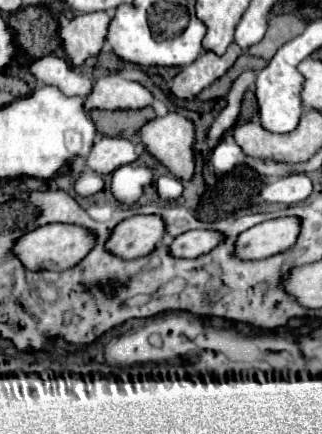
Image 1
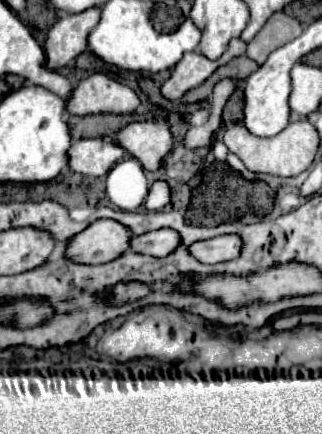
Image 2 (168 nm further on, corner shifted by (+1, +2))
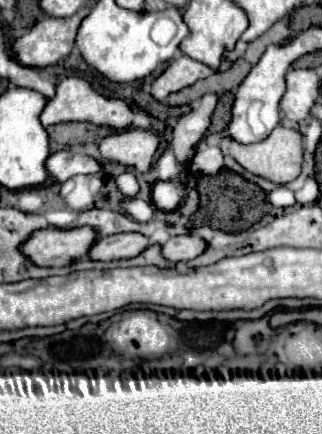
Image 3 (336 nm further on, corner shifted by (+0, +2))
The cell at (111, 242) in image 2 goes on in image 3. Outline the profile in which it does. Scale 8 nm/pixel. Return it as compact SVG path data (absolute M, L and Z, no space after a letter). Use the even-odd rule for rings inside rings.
M91 226L73 230L45 228L33 232L31 240L23 244L23 254L39 266L71 266L89 254L97 238L99 232Z

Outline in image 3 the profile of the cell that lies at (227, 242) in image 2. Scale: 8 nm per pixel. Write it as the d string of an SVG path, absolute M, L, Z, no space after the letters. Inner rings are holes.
M195 234L175 236L163 244L163 256L171 262L189 262L207 250L207 242Z

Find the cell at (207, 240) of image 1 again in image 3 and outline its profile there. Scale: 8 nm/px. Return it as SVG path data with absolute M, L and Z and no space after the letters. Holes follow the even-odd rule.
M137 232L129 234L113 234L103 236L95 242L95 248L91 248L89 258L91 260L119 260L119 258L135 258L149 246L149 238Z

